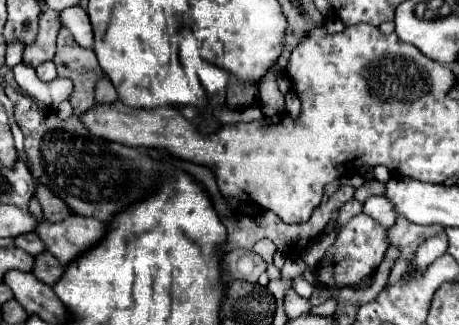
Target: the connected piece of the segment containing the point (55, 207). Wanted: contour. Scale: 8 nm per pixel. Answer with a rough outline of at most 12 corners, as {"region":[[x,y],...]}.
{"region":[[43,185],[33,197],[47,221],[63,221],[71,209]]}

